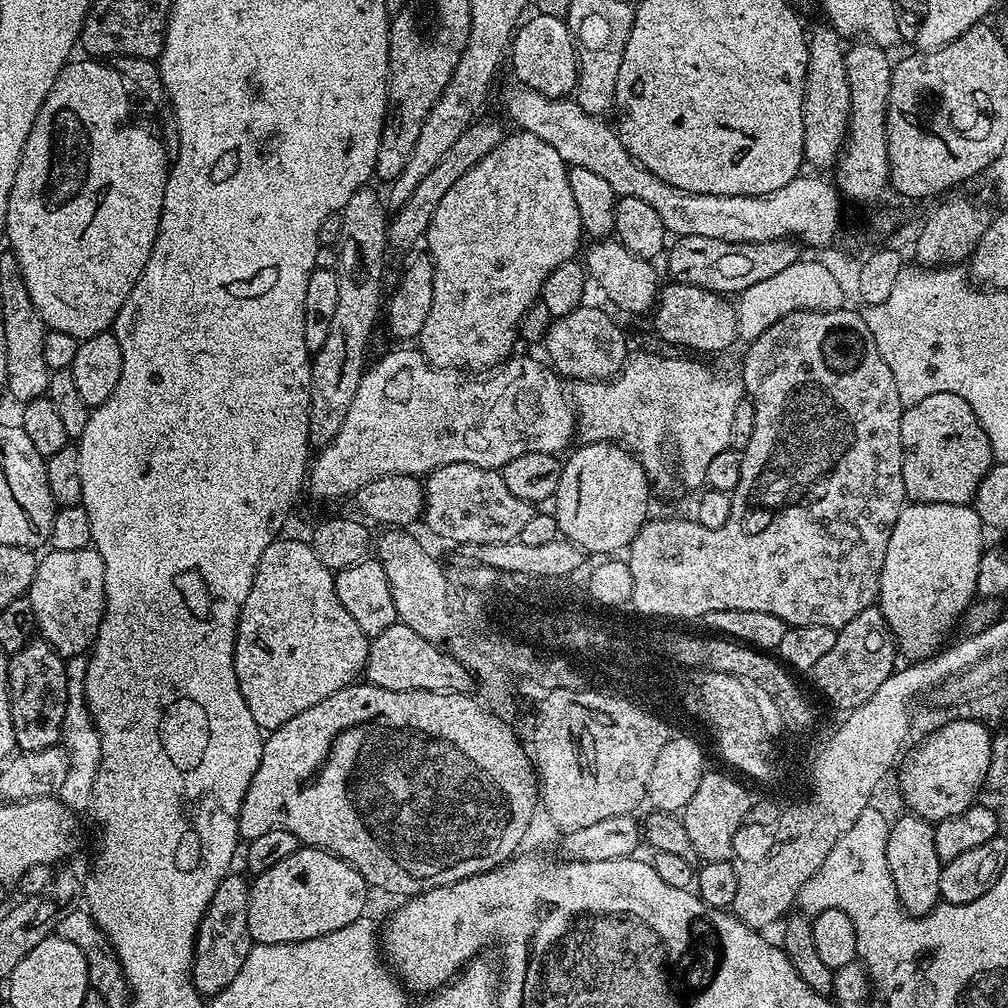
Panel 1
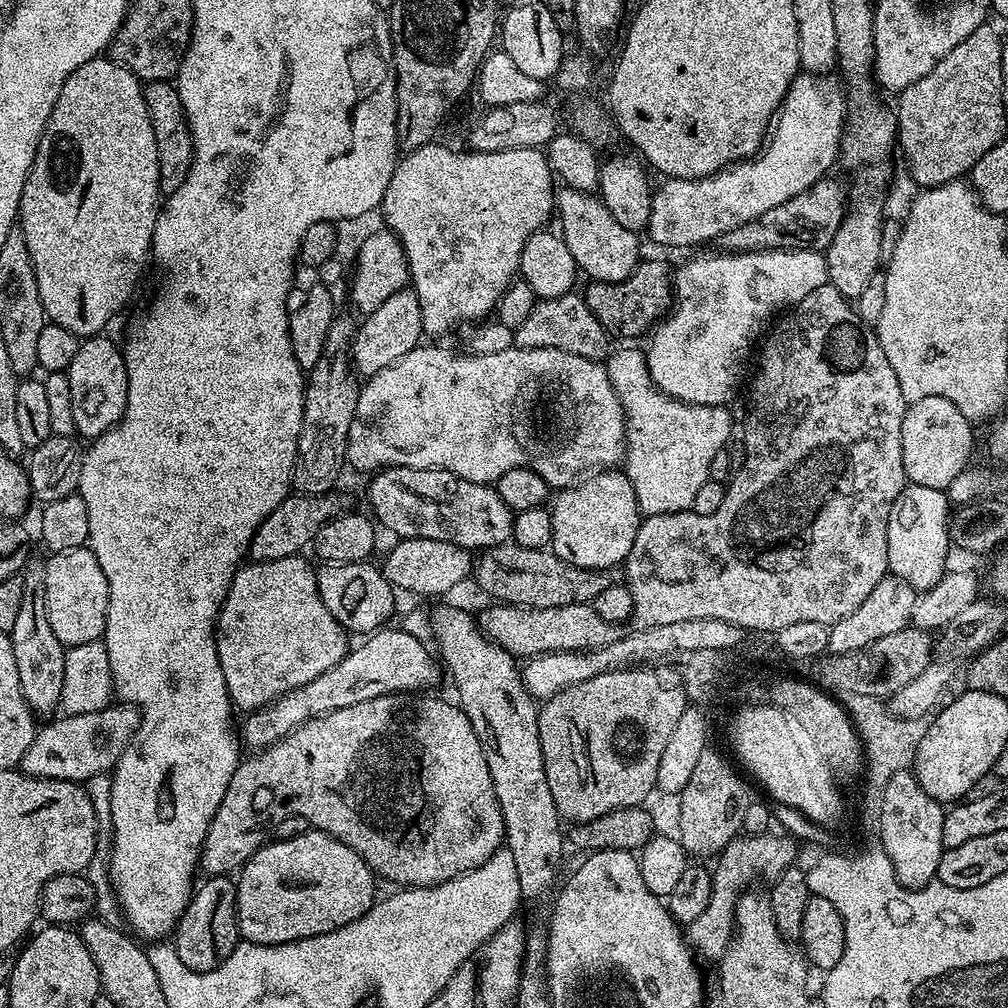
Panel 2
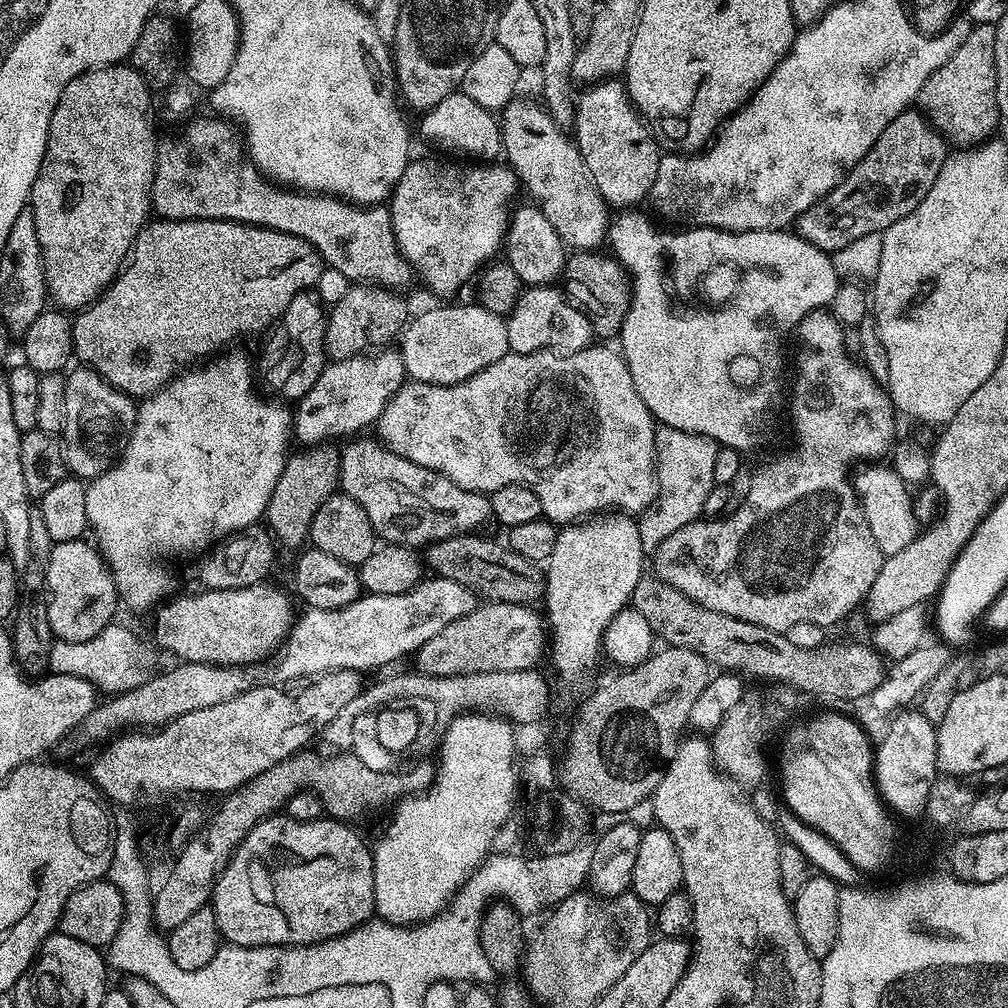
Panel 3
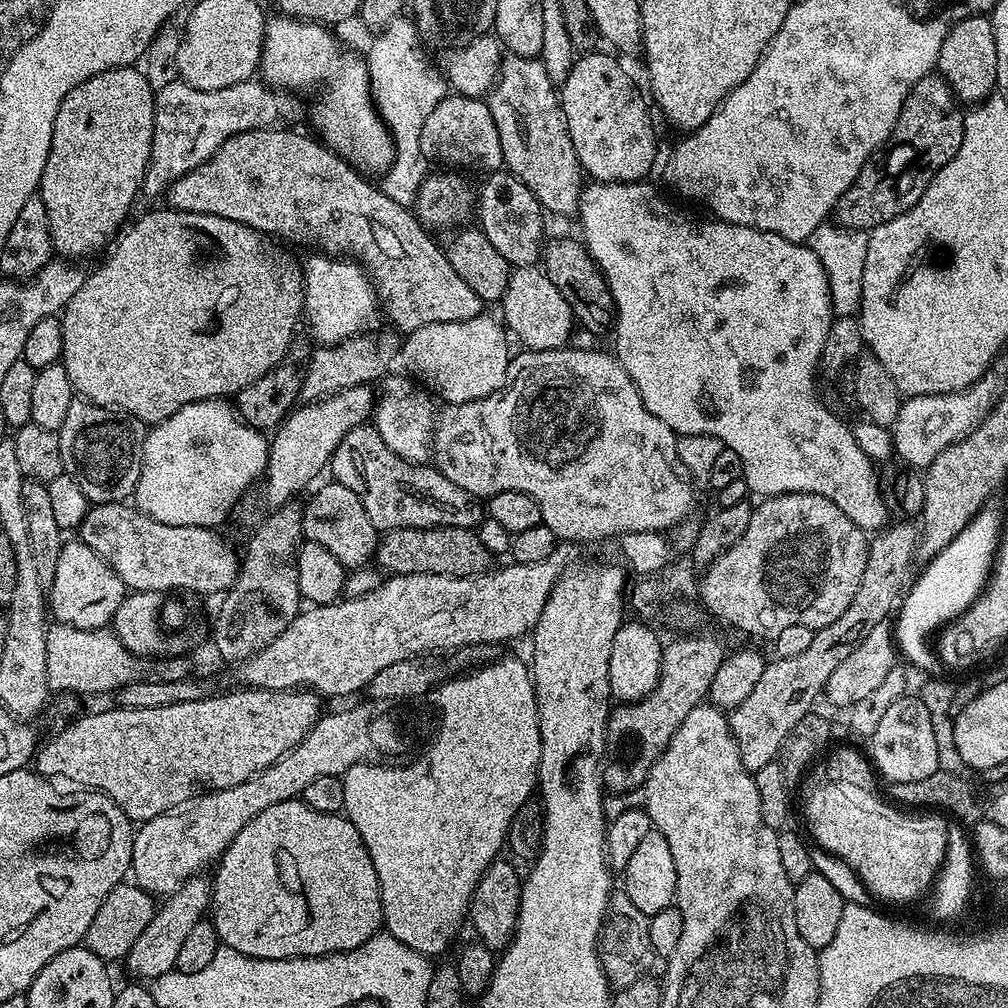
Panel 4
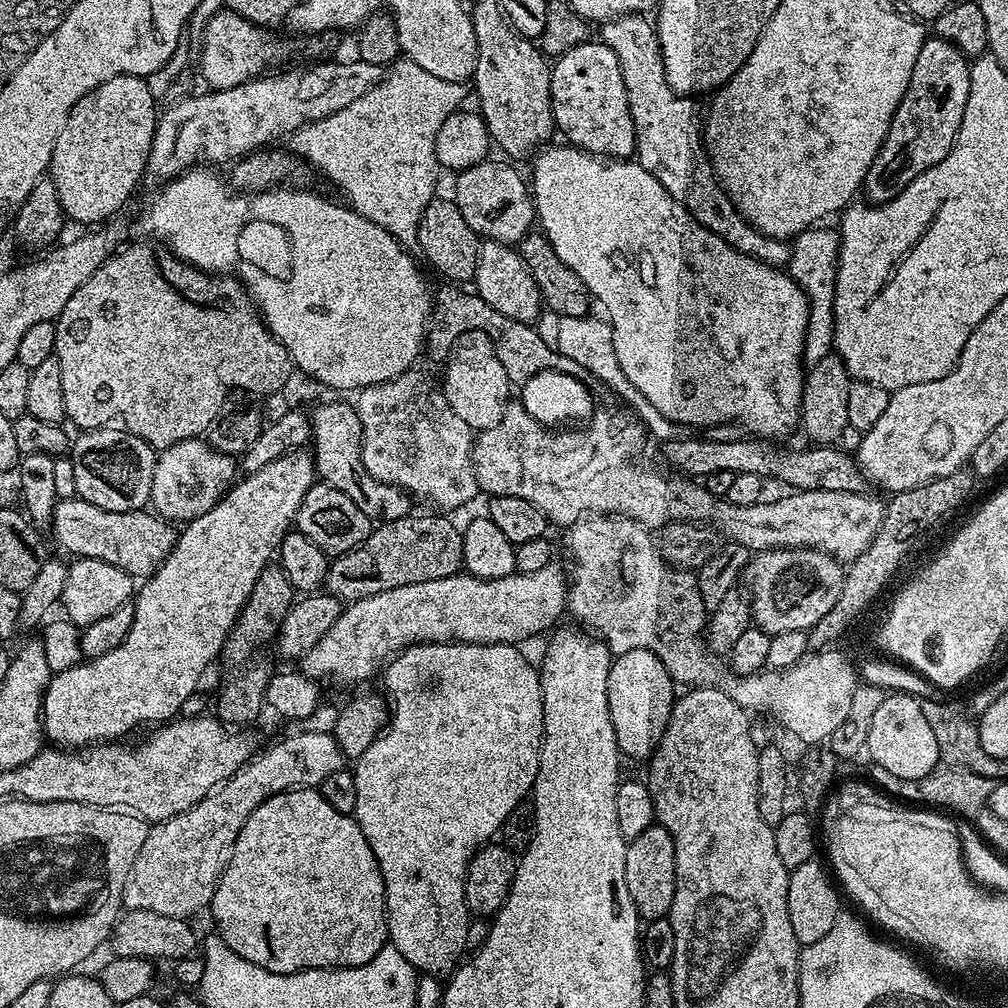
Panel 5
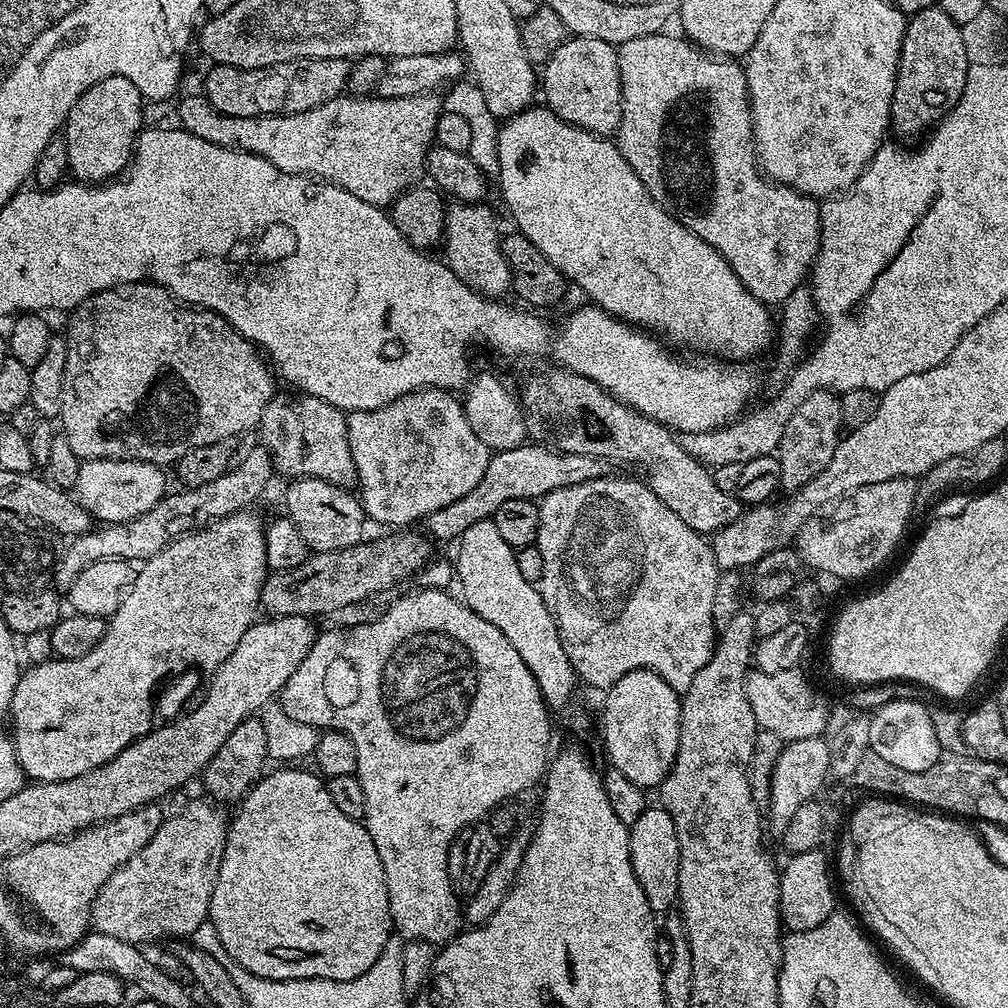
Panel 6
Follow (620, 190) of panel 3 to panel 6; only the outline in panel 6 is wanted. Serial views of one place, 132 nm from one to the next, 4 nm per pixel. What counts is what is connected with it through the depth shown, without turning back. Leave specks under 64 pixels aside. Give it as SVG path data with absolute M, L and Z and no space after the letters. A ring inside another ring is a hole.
M573 35L564 41L542 68L542 100L553 114L575 128L611 137L620 128L620 67L617 49L598 38Z

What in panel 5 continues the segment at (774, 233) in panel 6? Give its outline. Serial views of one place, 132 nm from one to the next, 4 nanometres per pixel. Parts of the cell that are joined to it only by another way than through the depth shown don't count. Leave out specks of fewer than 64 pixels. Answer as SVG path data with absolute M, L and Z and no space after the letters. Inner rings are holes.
M640 14L617 16L601 28L604 29L599 39L614 50L622 70L630 118L634 118L636 131L635 159L662 182L664 189L683 204L698 223L712 232L728 234L732 223L738 220L736 209L713 172L702 135L702 120L700 124L695 106L687 95L678 95L668 84L653 21Z

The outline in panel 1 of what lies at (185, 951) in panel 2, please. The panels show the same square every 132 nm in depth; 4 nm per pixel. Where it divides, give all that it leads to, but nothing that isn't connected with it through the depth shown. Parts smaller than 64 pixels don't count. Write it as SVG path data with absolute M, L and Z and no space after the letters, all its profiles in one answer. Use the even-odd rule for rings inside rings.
M235 874L224 876L206 906L192 955L192 984L205 998L216 996L234 982L238 970L242 970L242 962L246 962L246 954L252 949L254 941L248 925L249 887L247 879L244 881Z

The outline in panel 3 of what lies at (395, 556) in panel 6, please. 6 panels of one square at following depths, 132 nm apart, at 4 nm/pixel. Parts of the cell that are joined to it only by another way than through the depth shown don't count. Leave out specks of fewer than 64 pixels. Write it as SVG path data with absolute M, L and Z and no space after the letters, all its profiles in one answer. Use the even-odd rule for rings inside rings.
M457 534L439 541L435 544L427 545L428 560L426 556L426 564L433 568L433 573L439 574L443 579L453 580L462 586L466 586L477 597L483 598L488 602L498 604L527 604L535 605L535 600L543 601L546 596L546 576L543 571L540 572L533 561L522 558L522 554L514 554L514 550L510 550L507 543L496 540L487 540L486 537L480 536L484 534Z

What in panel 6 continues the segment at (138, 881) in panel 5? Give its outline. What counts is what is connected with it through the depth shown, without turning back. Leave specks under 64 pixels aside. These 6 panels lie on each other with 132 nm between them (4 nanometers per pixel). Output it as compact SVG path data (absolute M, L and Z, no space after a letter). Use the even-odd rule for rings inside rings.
M204 800L186 805L173 816L171 813L158 834L110 874L92 903L91 927L95 931L144 946L147 940L160 940L163 936L191 937L198 926L205 924L230 820L215 803Z

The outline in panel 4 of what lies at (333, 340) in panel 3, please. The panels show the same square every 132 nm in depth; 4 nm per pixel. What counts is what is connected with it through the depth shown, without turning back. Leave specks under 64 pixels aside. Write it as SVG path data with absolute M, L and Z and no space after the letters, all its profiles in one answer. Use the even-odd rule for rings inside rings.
M395 331L392 332L380 332L376 337L372 337L372 334L357 334L338 344L317 347L317 352L308 360L308 369L305 367L302 372L300 400L323 400L325 396L356 388L359 384L369 385L372 380L379 381L389 375L391 368L388 367L392 359L397 359L402 343L401 337Z

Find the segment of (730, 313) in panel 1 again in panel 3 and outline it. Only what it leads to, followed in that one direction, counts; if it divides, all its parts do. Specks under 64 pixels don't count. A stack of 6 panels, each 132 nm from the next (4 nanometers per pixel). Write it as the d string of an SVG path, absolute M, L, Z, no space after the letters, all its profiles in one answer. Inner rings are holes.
M576 250L565 259L562 288L569 300L583 312L592 327L593 337L608 342L619 337L620 327L632 304L632 277L615 258L607 260L596 250Z

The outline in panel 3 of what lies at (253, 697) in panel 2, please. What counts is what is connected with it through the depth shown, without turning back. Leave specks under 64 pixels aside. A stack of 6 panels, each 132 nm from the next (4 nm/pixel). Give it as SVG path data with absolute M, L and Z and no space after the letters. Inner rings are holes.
M272 582L232 590L200 590L197 596L163 603L155 611L156 636L180 662L214 664L218 668L253 666L279 653L287 641L294 625L293 597L289 596Z

